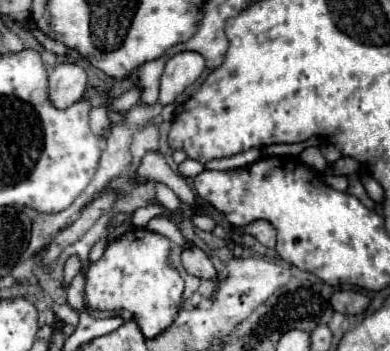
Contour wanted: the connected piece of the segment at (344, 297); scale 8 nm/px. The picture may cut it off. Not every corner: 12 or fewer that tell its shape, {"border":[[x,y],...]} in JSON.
{"border":[[337,291],[331,307],[343,315],[363,313],[369,297],[361,291]]}

